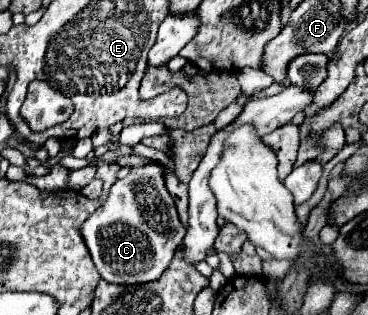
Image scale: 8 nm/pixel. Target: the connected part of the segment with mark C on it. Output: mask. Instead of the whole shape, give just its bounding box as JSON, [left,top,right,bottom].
[80,162,184,284]

